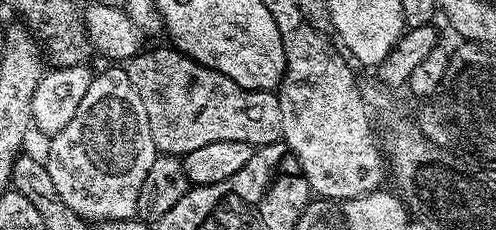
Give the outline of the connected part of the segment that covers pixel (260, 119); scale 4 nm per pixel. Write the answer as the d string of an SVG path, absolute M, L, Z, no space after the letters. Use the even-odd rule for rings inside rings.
M148 47L125 64L129 82L133 82L133 90L141 97L141 106L145 106L156 153L182 158L193 150L201 150L201 146L209 146L209 142L249 142L256 146L280 143L283 135L281 106L275 92L258 92L237 86L233 78L225 78L225 74L206 68L174 47L166 47Z

